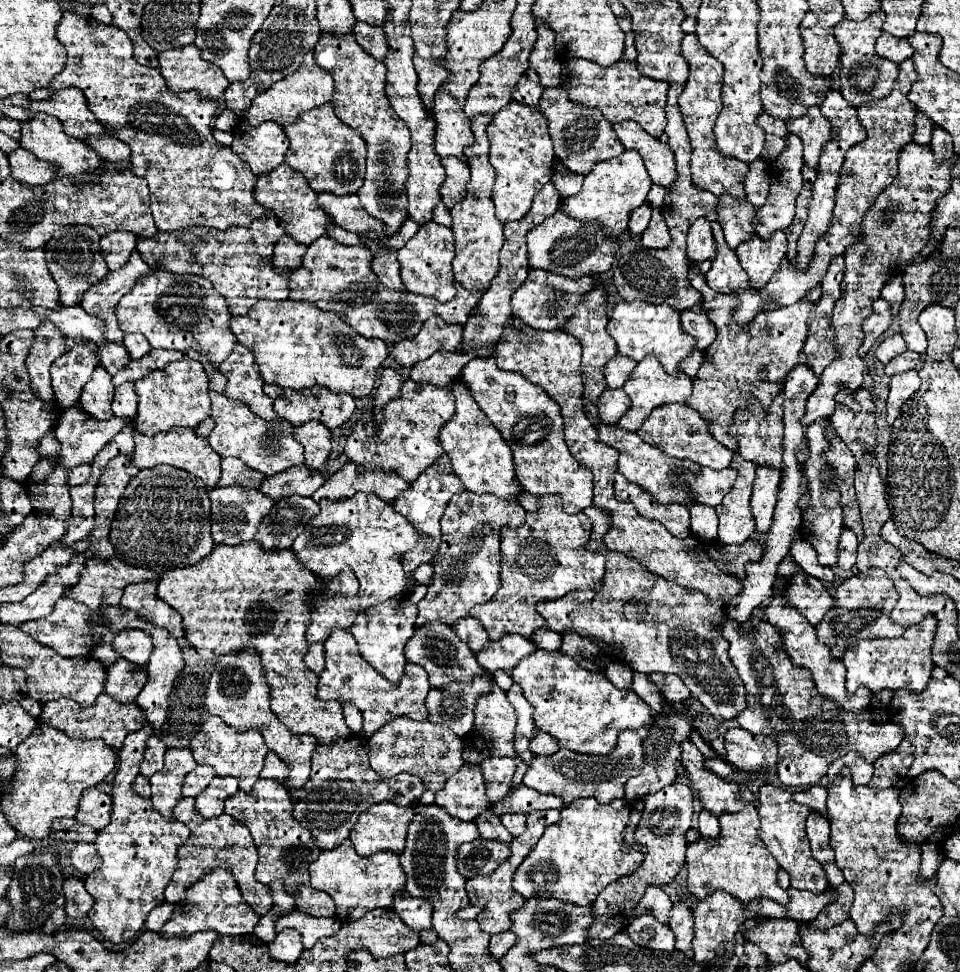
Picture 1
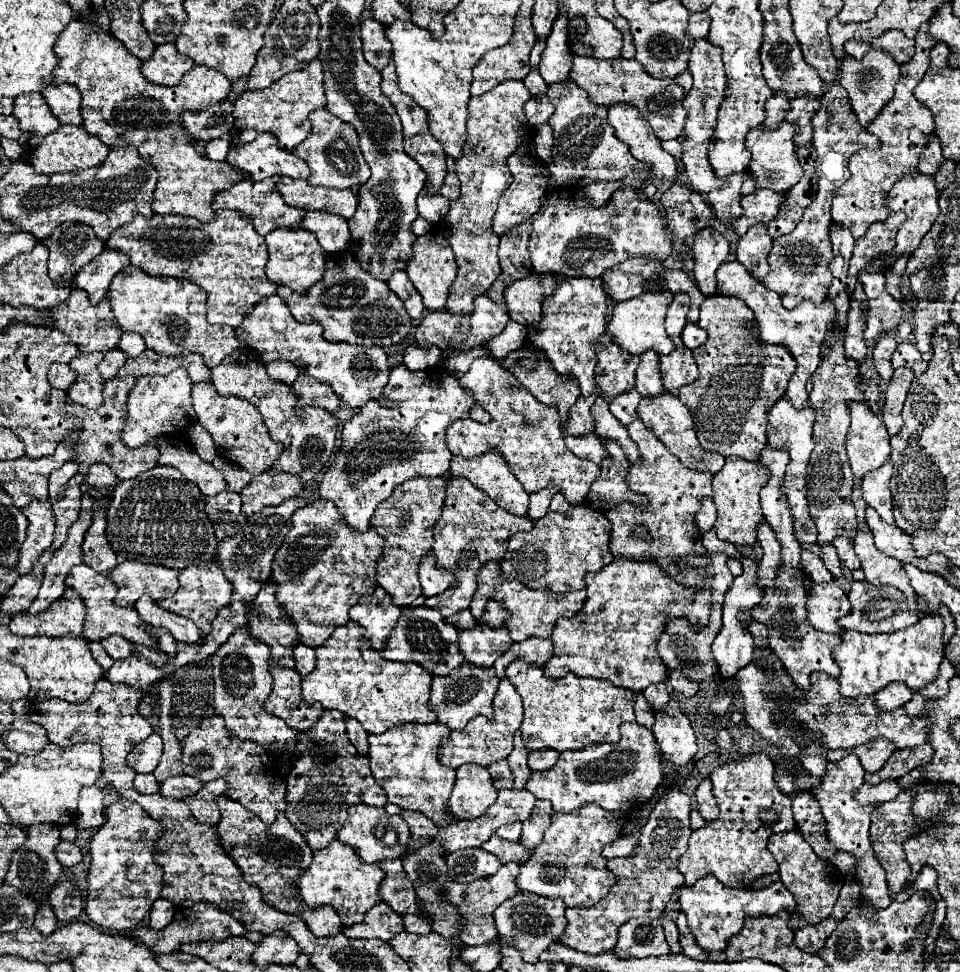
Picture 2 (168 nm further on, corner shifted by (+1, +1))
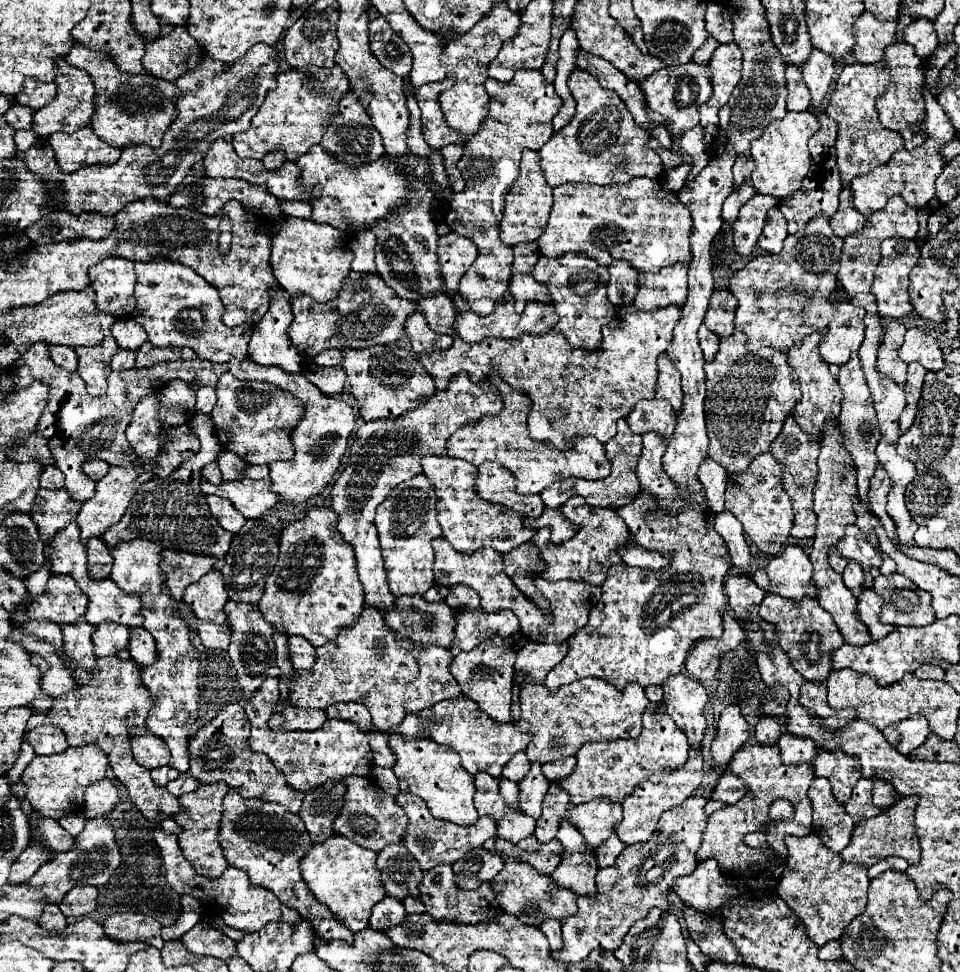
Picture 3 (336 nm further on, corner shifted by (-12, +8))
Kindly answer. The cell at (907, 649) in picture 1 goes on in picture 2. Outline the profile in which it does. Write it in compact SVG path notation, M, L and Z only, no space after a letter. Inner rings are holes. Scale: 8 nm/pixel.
M934 614L920 618L914 626L904 628L900 632L890 634L846 632L842 636L842 644L832 650L832 656L842 670L838 678L840 694L844 694L846 698L854 698L860 694L874 694L876 690L880 690L890 682L904 682L914 692L928 686L928 682L936 680L938 666L944 658L942 630L944 630L942 616Z

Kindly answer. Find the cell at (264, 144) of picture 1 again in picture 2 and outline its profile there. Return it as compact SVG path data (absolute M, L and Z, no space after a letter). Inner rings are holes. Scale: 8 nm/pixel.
M260 134L256 140L248 142L248 146L232 146L226 156L226 162L244 172L248 170L252 180L264 180L274 174L302 180L310 176L310 168L304 160L276 146L274 134Z

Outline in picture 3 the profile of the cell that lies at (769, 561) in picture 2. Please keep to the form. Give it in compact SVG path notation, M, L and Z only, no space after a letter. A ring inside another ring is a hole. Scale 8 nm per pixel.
M789 545L781 555L773 557L769 565L757 569L753 581L765 591L799 603L803 597L817 599L817 587L813 583L813 567L805 551L797 545Z

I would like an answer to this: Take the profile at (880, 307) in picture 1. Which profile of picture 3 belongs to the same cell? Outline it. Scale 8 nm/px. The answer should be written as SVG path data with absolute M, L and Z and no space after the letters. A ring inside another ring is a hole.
M885 239L881 243L881 263L875 271L873 281L873 295L877 297L877 311L883 319L903 319L911 315L913 305L909 303L909 271L917 265L921 253L917 241L905 243L903 239Z

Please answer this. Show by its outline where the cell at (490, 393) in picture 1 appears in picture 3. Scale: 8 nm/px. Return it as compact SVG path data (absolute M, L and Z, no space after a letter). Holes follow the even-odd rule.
M491 375L491 383L501 389L503 397L503 411L495 417L483 417L475 425L461 427L449 437L449 457L465 459L479 467L485 461L495 461L509 469L515 475L515 489L521 495L533 495L541 493L547 485L567 479L567 477L581 477L581 479L605 479L609 475L609 461L605 457L603 445L593 439L577 439L575 445L569 451L559 451L549 445L543 445L539 441L533 441L527 431L527 415L529 415L529 397L521 391L515 391L507 383L499 379L499 375Z

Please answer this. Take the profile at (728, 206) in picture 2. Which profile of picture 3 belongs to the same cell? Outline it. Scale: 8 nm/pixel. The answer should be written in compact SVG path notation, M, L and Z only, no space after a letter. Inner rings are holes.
M739 155L739 157L737 157L737 163L733 165L733 175L735 175L735 187L739 187L739 185L743 183L743 179L745 179L745 177L749 177L749 175L753 173L753 169L755 169L755 165L751 163L751 159L747 159L747 157Z

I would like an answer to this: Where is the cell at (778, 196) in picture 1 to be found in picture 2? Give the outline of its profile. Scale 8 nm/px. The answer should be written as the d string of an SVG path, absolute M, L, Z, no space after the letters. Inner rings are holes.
M764 188L756 190L756 194L744 196L740 202L744 208L744 216L734 222L734 232L742 236L754 224L770 224L772 218L776 218L780 206L784 204L784 198L788 198L788 194L776 194Z

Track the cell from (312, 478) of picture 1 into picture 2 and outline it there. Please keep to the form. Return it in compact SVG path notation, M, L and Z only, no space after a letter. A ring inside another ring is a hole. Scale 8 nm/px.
M288 472L258 474L240 492L242 512L246 516L252 516L254 512L260 512L264 506L278 506L284 500L298 496L302 488L304 488L304 482L300 482L300 476L296 474L288 474Z

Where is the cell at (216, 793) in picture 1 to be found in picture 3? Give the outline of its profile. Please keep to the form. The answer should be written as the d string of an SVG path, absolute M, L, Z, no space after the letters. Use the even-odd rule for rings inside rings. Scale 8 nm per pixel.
M221 781L213 783L213 785L201 785L197 791L187 793L179 799L181 811L173 815L173 819L183 827L183 833L179 835L181 837L179 847L183 851L183 857L193 865L197 875L203 875L207 879L217 879L227 869L227 861L225 861L223 851L221 851L219 841L217 841L221 817L207 817L209 813L221 813L223 797L227 795L227 791L229 791L229 787Z

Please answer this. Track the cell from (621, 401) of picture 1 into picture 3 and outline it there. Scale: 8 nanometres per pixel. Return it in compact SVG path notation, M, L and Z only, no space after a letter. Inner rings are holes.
M643 399L639 401L627 417L627 425L633 433L643 435L645 431L657 431L657 435L665 435L665 443L669 443L675 431L675 411L665 401Z

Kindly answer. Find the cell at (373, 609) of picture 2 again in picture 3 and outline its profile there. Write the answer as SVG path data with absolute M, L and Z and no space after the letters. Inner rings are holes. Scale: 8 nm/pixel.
M459 373L449 381L447 391L437 391L433 399L427 399L417 409L401 415L399 419L363 423L363 427L355 433L353 445L349 449L349 463L331 489L331 509L337 513L337 529L341 531L341 537L353 545L357 573L365 589L367 605L377 609L391 609L395 603L395 597L387 585L379 537L373 523L377 505L385 501L389 491L393 491L401 481L421 473L421 457L429 453L447 455L445 443L453 431L469 423L477 423L477 419L485 415L497 415L501 407L503 403L493 393L489 383L475 385L469 375Z

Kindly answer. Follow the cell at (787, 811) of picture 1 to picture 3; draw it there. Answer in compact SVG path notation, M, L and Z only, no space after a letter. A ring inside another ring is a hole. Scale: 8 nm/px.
M817 835L785 837L787 865L777 885L777 895L805 923L807 935L821 947L829 941L839 941L845 927L863 913L869 887L865 865L849 865L837 853L829 851Z

